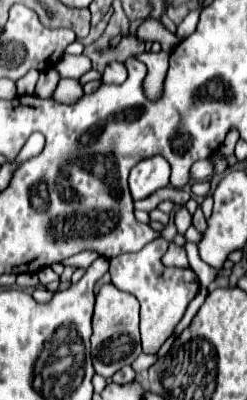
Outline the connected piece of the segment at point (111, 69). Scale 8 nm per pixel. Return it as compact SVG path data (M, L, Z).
M116 61L110 63L106 67L106 71L102 73L102 81L106 85L120 85L120 83L124 83L126 81L126 67L122 63L116 63Z

